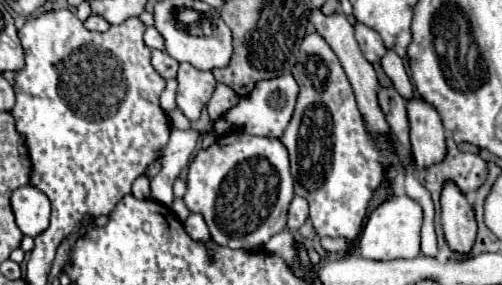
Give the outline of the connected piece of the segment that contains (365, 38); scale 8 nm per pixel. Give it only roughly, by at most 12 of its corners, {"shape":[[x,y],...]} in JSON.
{"shape":[[356,24],[356,42],[372,64],[386,54],[382,38],[372,28]]}

